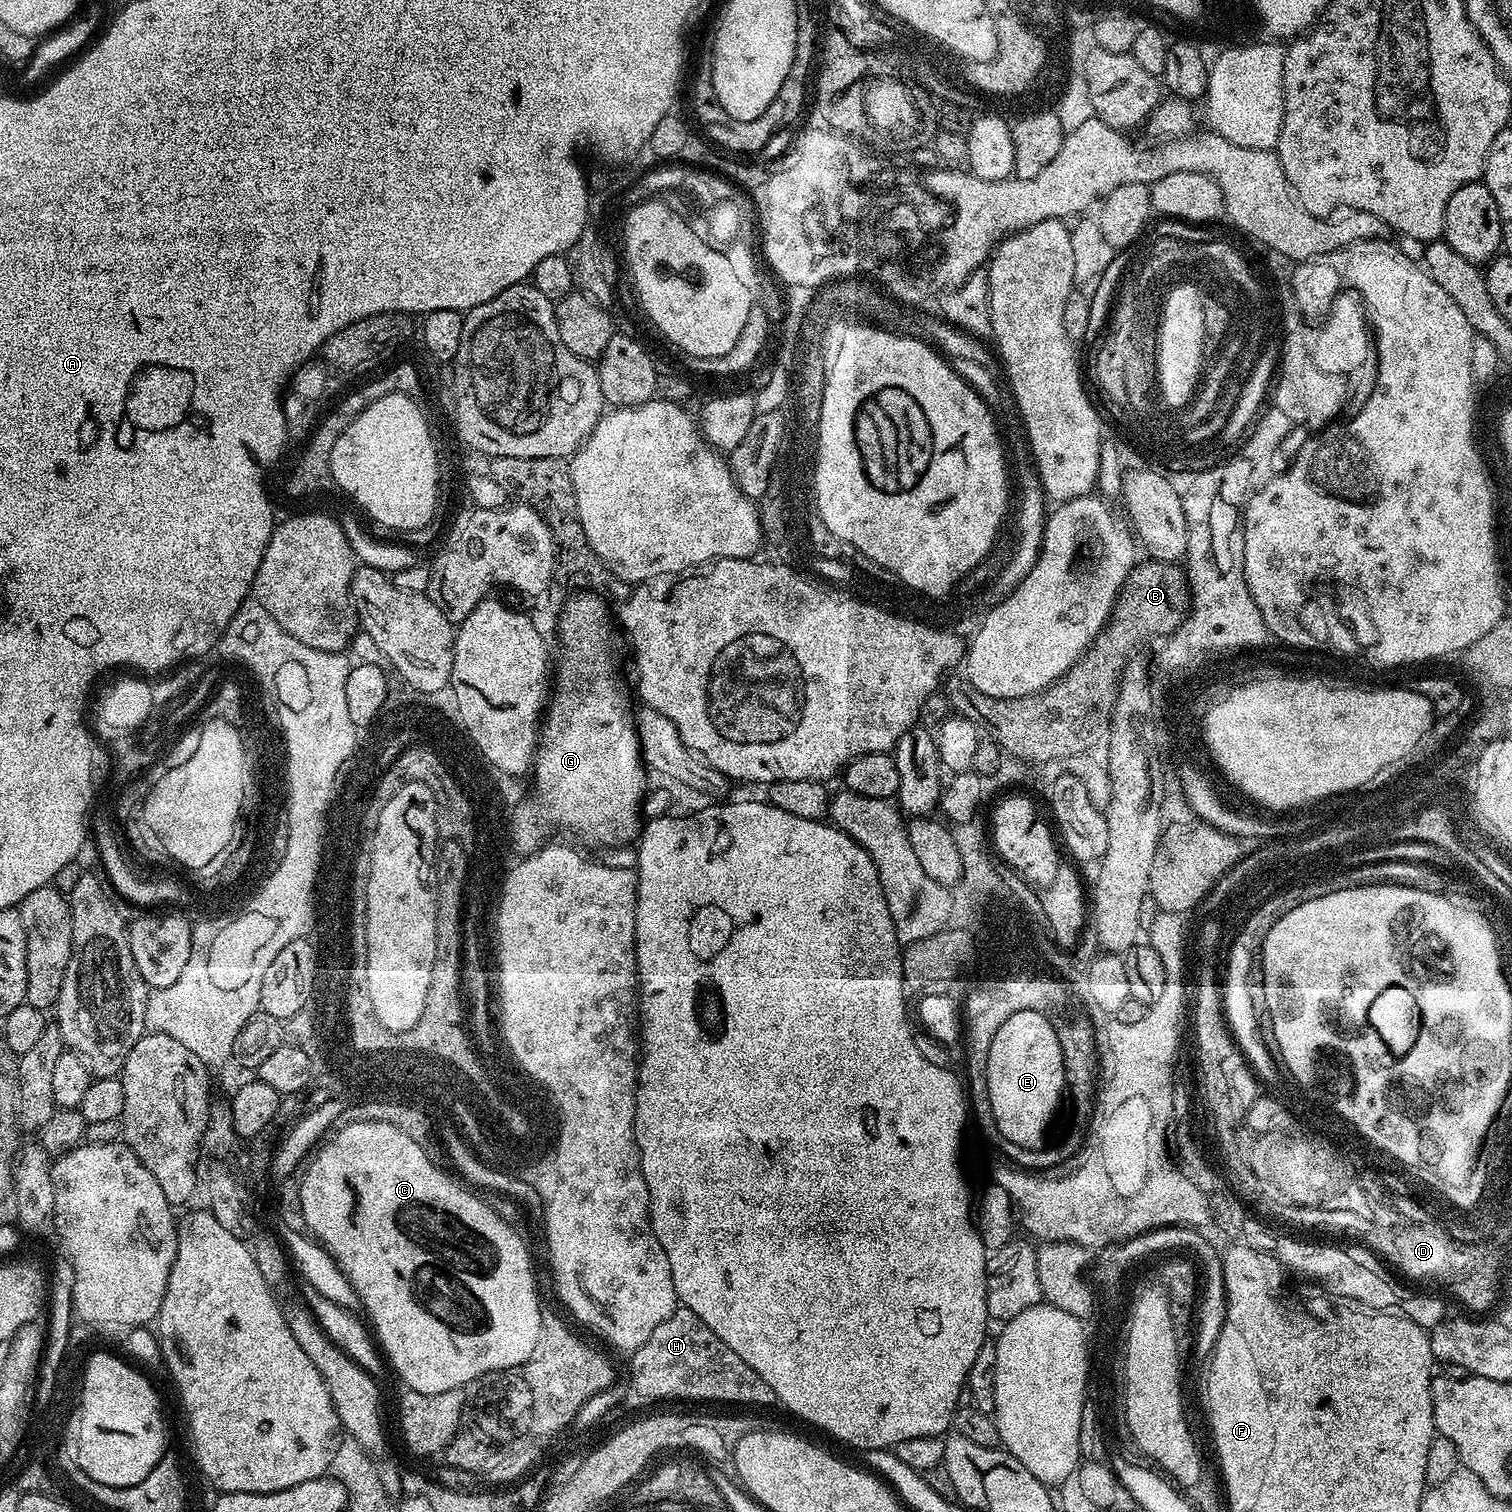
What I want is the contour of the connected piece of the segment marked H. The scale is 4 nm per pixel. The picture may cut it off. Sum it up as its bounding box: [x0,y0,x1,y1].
[630,1306,774,1401]

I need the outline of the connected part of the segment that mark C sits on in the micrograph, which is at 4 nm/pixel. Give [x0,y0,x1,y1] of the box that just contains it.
[300,1120,542,1394]

